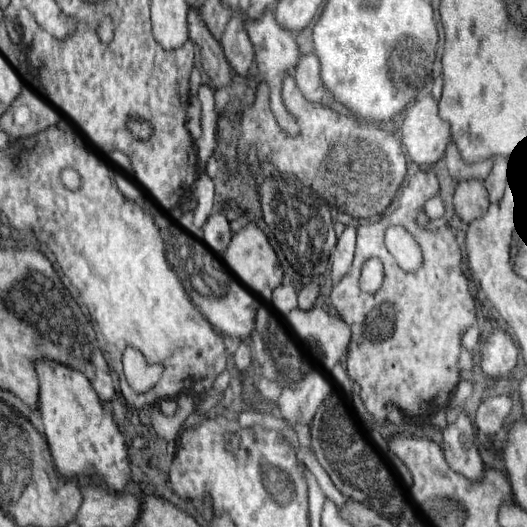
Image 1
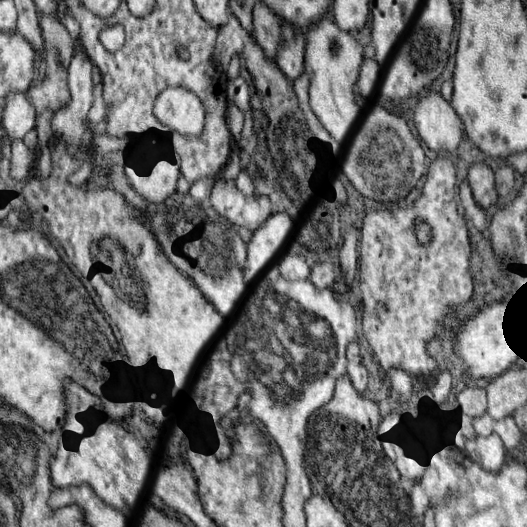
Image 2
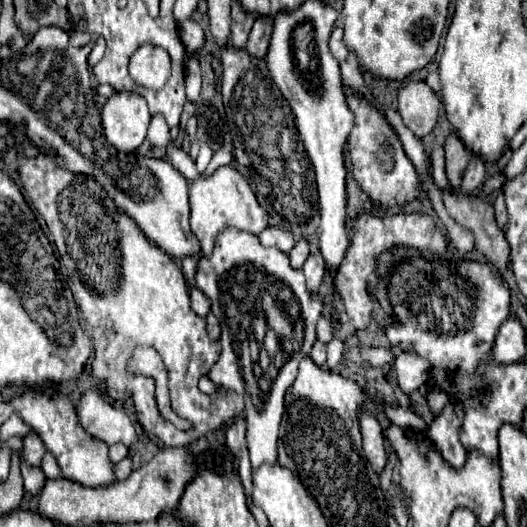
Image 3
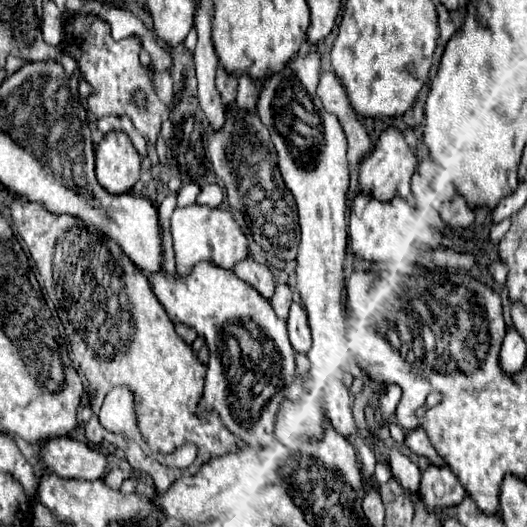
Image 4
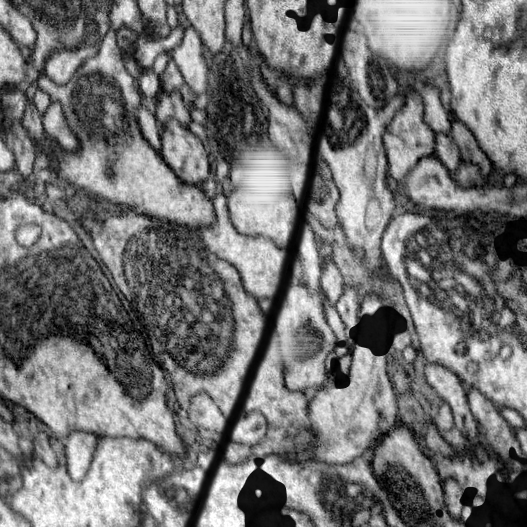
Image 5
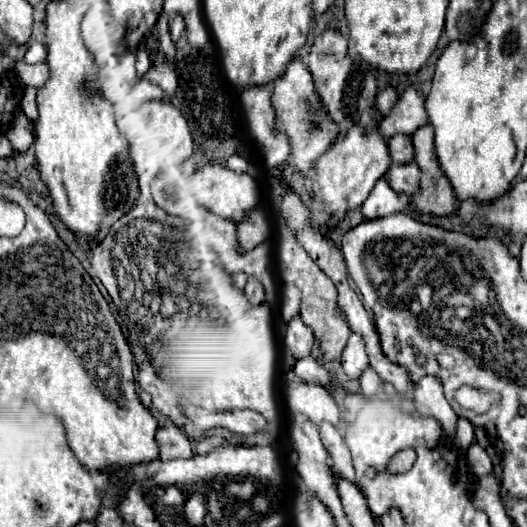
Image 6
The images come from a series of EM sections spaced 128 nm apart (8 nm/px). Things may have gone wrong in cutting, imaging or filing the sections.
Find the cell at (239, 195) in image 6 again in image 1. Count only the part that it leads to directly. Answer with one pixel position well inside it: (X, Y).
(252, 271)

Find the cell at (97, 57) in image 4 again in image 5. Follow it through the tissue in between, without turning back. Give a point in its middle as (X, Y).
(172, 80)

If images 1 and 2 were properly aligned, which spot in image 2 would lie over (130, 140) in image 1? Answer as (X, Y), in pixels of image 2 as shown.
(174, 125)

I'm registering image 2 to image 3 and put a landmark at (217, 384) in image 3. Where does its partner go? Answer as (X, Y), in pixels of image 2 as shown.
(238, 408)

